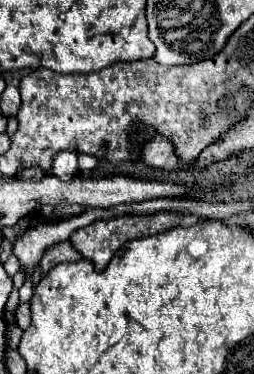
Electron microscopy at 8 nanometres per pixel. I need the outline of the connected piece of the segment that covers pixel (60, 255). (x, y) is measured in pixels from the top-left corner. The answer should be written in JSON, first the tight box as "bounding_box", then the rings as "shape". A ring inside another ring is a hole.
{"bounding_box":[39,240,81,274],"shape":[[[69,240],[65,242],[59,242],[59,244],[53,244],[49,246],[43,256],[41,256],[41,262],[39,262],[39,268],[43,274],[47,274],[53,266],[61,264],[61,262],[77,262],[81,260],[81,254],[71,246]]]}

